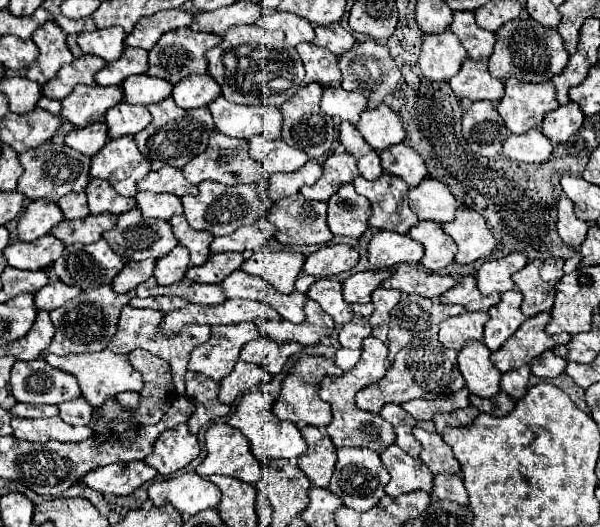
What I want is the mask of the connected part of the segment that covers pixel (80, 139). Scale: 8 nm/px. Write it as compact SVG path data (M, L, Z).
M93 123L83 129L73 129L65 135L65 143L85 155L95 155L105 143L107 143L107 125L105 123Z

